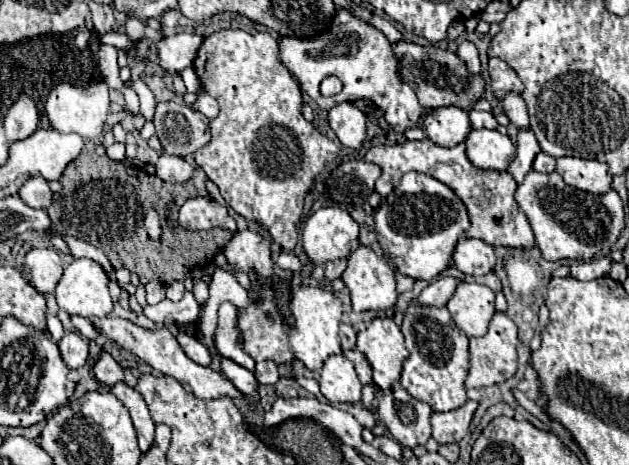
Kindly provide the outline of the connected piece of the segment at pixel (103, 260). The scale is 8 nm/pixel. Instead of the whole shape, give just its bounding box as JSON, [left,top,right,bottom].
[62,236,115,279]

